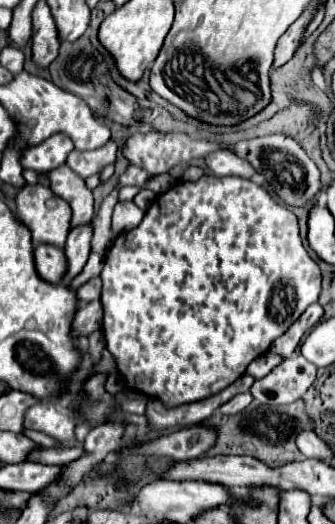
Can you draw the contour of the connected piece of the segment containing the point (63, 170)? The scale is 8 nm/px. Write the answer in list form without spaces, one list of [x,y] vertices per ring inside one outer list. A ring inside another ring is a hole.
[[[66,164],[50,170],[48,180],[50,180],[50,188],[54,190],[54,194],[64,198],[72,206],[72,226],[90,222],[94,218],[92,190]]]

